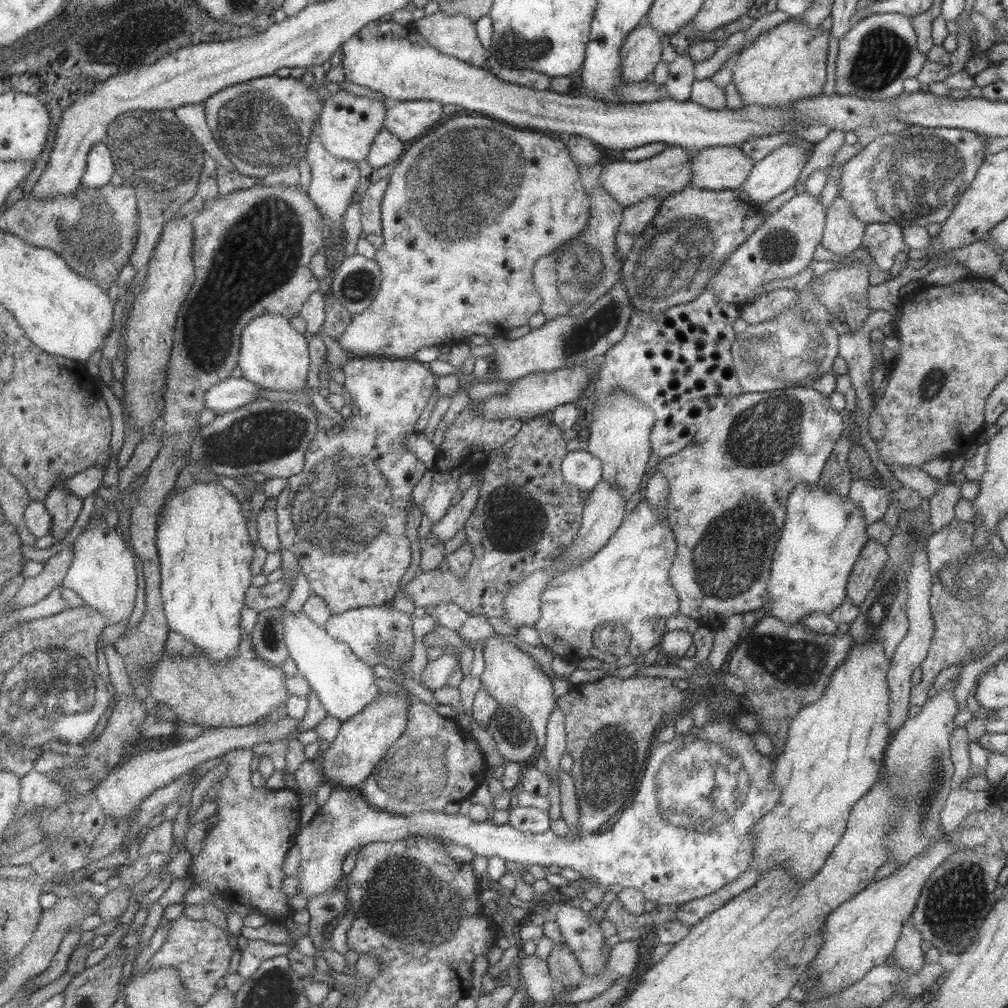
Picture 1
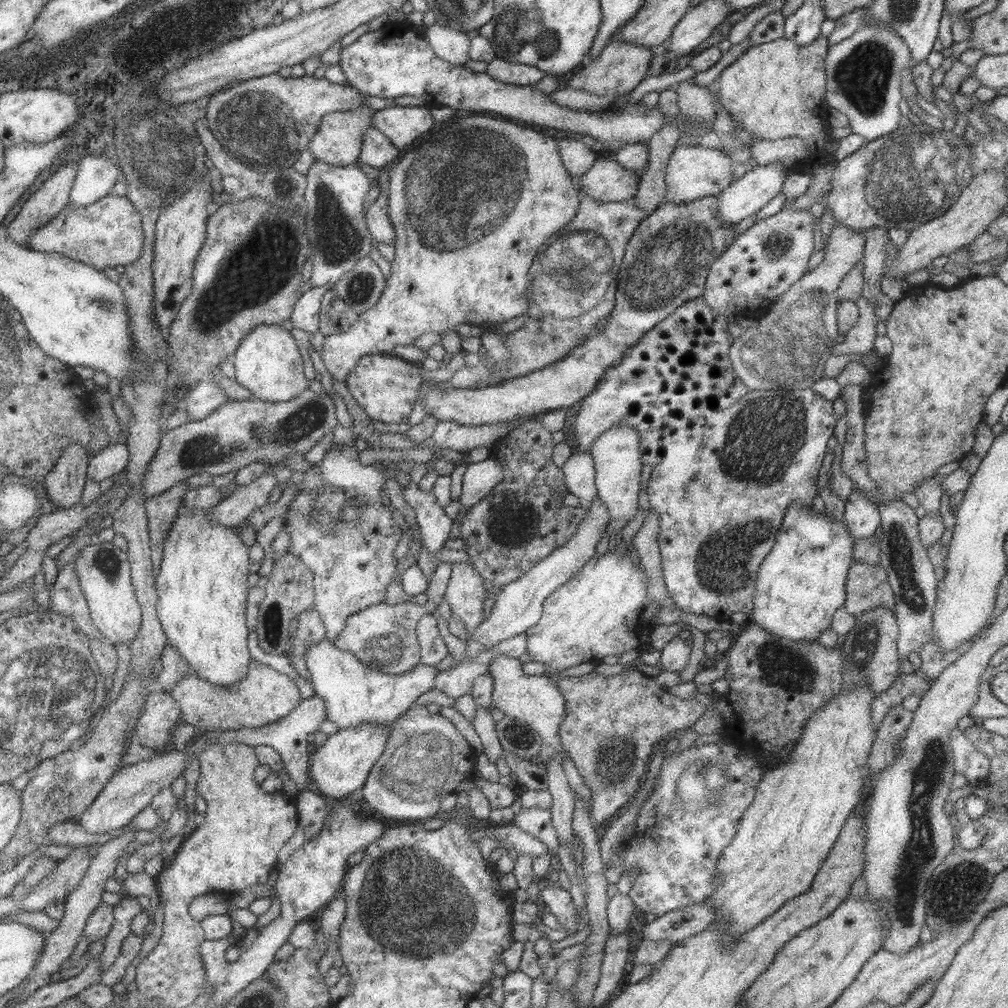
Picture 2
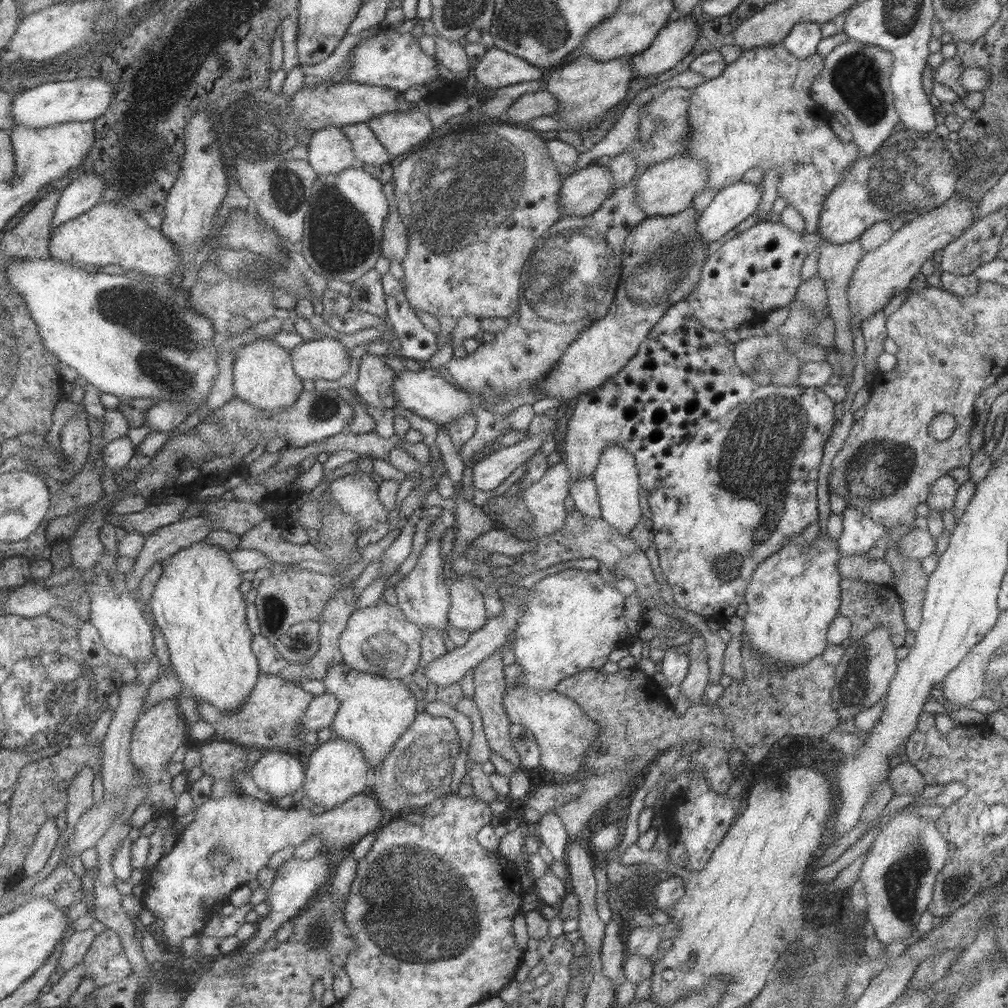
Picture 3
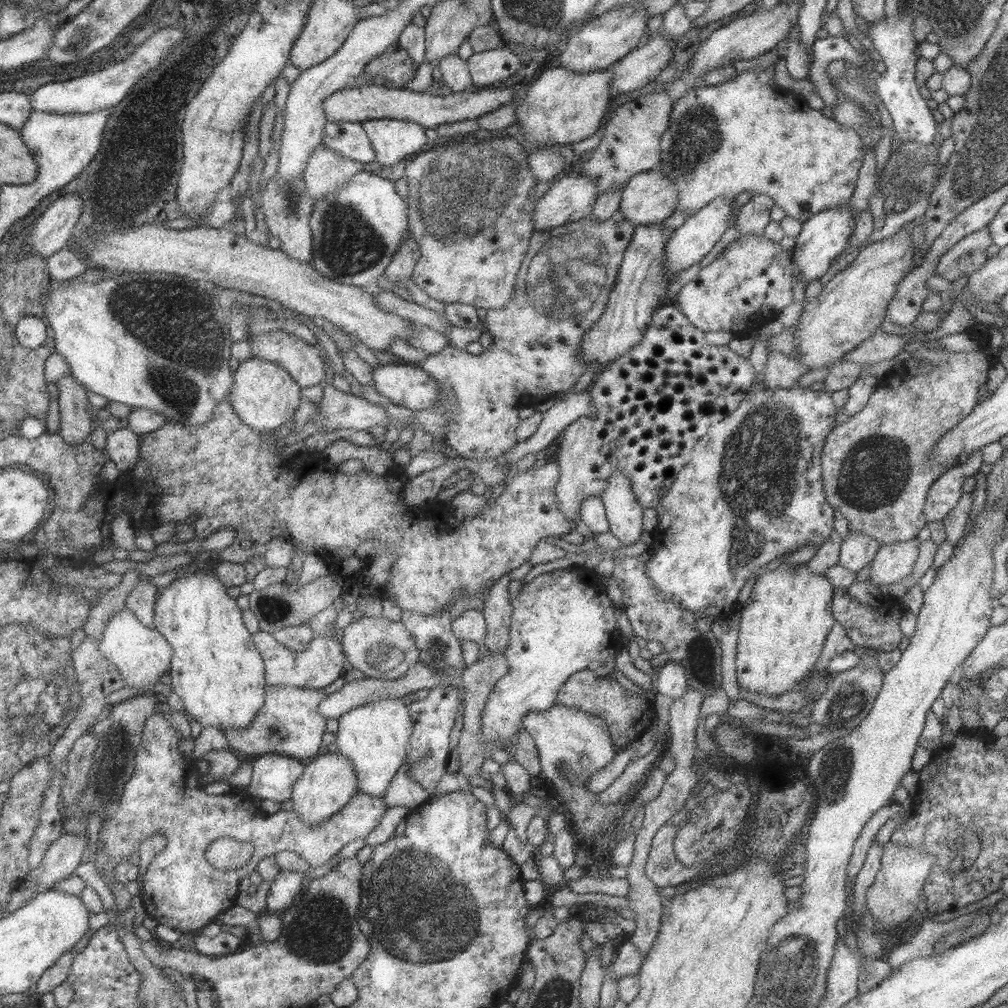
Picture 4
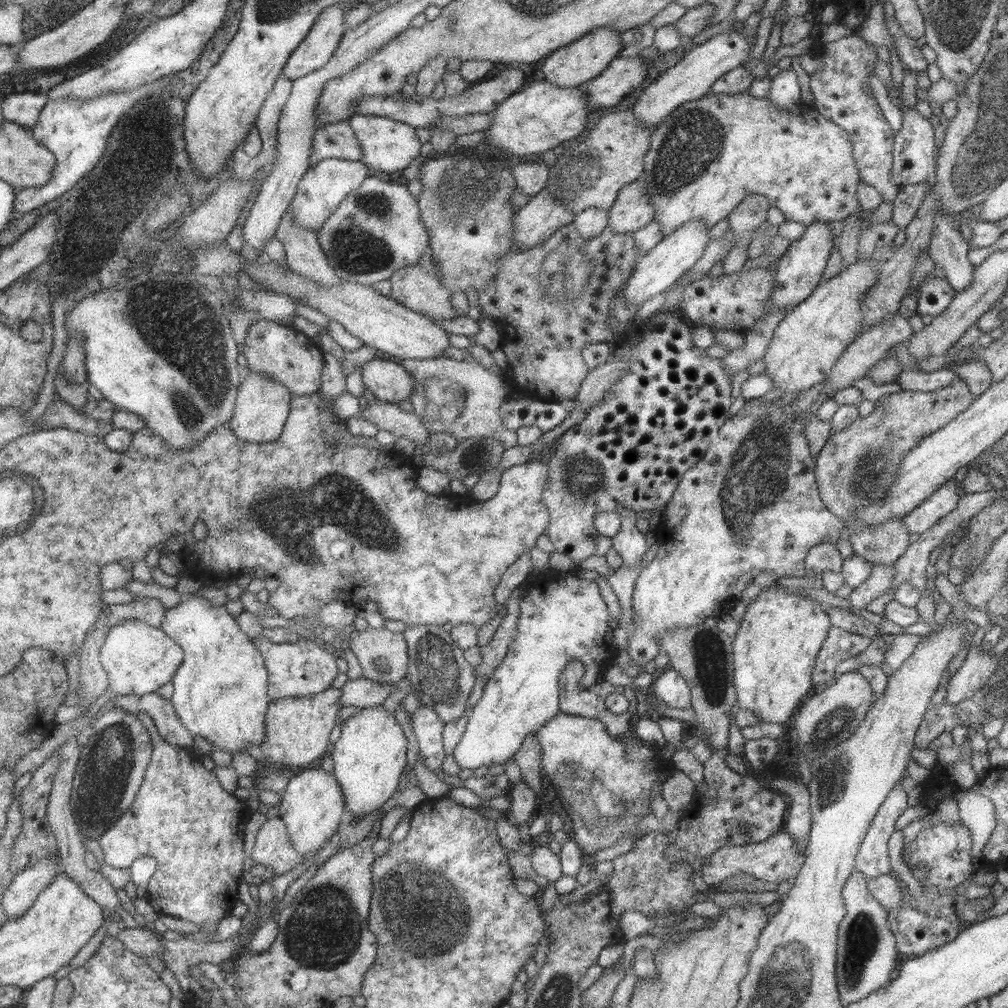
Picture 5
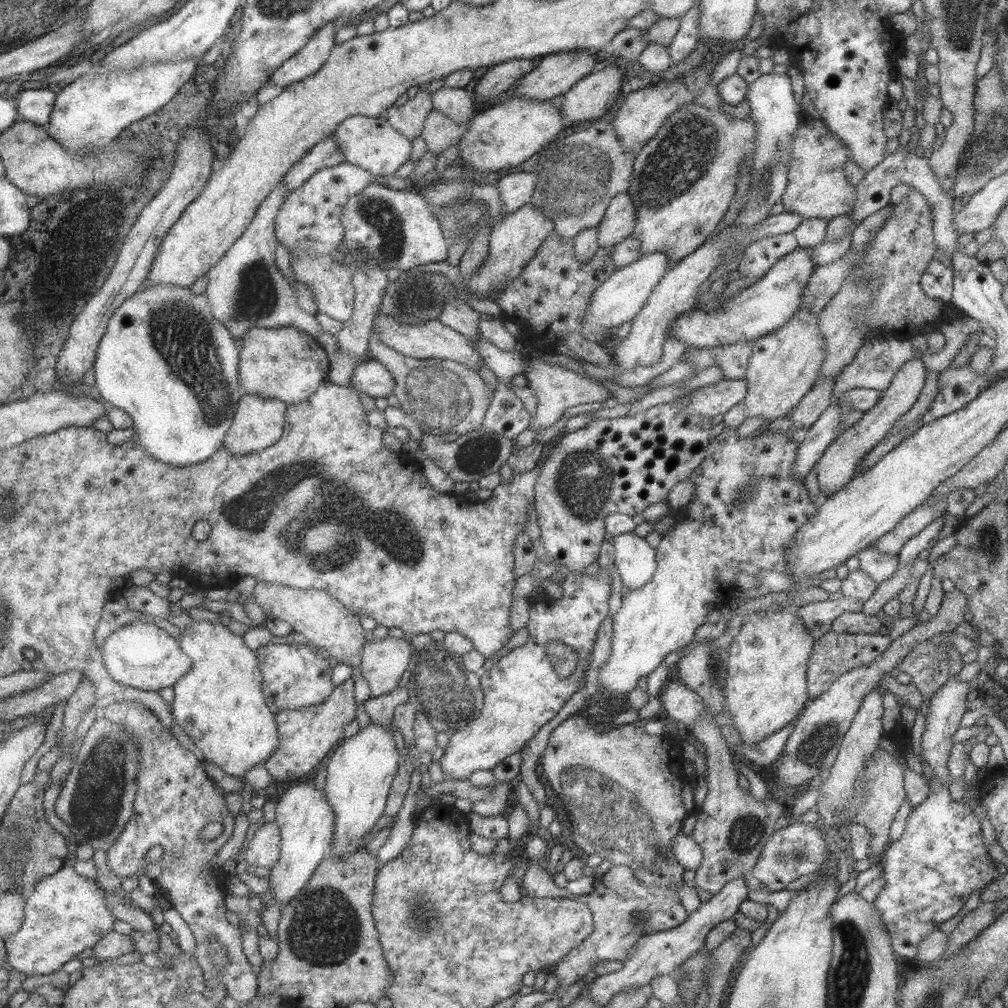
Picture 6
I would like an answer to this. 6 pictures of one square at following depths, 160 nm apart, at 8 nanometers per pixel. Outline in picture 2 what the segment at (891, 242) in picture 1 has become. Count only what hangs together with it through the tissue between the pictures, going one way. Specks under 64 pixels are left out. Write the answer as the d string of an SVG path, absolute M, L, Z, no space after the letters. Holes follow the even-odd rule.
M873 227L863 232L864 235L864 269L861 270L864 283L862 296L874 306L874 313L878 322L884 322L889 316L894 301L880 291L880 276L884 268L885 245L890 242L887 238L887 229Z

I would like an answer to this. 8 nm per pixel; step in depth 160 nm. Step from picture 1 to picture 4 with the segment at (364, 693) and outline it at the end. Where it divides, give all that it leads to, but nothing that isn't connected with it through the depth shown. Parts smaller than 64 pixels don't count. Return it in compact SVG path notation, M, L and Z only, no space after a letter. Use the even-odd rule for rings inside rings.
M391 697L356 706L338 719L336 747L354 766L359 793L382 797L390 780L403 764L413 719L401 697Z

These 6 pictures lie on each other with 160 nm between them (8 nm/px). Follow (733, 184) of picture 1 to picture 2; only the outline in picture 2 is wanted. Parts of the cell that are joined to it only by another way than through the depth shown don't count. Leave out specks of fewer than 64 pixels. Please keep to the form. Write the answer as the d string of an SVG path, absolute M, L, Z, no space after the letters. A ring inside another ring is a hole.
M679 145L673 149L664 170L665 196L659 205L665 203L684 203L696 198L709 195L717 195L727 188L734 178L731 158L713 148L705 148L701 145Z

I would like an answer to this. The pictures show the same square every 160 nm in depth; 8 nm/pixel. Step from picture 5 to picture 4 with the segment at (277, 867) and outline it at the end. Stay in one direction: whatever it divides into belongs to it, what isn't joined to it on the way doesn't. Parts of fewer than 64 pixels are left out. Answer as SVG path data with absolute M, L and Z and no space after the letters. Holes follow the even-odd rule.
M155 711L154 713L151 713L144 722L140 734L140 741L136 746L133 772L129 777L129 782L127 782L125 785L125 792L122 801L120 802L120 806L109 819L102 821L103 825L100 831L100 840L103 841L103 844L105 844L107 858L115 859L117 864L127 862L129 856L131 856L133 852L137 852L139 850L140 841L149 838L151 835L164 835L164 838L166 839L166 845L162 851L158 852L154 858L151 859L151 862L147 866L147 871L145 872L145 876L143 876L143 881L141 882L139 896L148 917L157 921L157 924L159 925L163 925L170 929L179 930L180 932L197 932L203 928L203 926L208 926L210 923L214 922L218 916L224 912L227 912L229 908L233 907L236 904L237 895L240 892L238 888L241 879L248 877L253 871L256 870L256 864L260 859L275 855L276 853L282 851L287 851L289 853L297 854L297 856L303 859L303 862L305 862L305 864L307 864L311 870L315 869L316 867L320 867L326 864L331 859L331 857L333 857L333 855L337 855L339 850L346 844L349 844L355 840L365 839L373 830L373 828L379 824L379 821L381 820L381 817L383 816L383 813L387 807L382 797L374 797L357 792L349 799L349 802L345 804L341 810L338 810L335 814L332 814L332 816L326 821L320 822L319 824L313 825L312 827L307 827L300 821L299 816L295 815L293 811L283 811L279 809L272 814L266 813L259 807L253 798L247 796L242 791L230 791L220 795L207 795L203 792L204 786L197 782L197 778L199 777L199 769L197 765L197 761L194 764L191 764L191 762L187 762L183 756L179 758L179 752L177 752L176 729L173 728L173 725L165 718L165 716L161 714L161 712ZM221 837L228 837L239 842L249 842L249 844L253 845L254 854L252 855L252 858L247 862L247 865L243 866L239 871L221 871L213 869L211 865L207 864L207 860L205 860L205 850L207 846L211 844L211 841L217 840L217 838Z

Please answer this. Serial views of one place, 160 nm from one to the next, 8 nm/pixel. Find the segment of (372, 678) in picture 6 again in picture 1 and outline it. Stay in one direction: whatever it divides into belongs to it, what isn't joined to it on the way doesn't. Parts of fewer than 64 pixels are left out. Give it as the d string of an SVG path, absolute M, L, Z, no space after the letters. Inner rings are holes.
M379 605L352 608L339 614L330 614L324 629L329 636L344 643L359 660L373 667L376 664L392 668L405 665L410 660L413 649L413 634L409 614L395 609L381 608Z

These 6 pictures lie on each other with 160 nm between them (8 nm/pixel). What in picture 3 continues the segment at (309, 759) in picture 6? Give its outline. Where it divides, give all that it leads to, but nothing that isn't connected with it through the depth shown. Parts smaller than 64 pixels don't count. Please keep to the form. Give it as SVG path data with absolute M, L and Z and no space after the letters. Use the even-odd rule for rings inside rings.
M259 673L248 697L229 712L218 711L213 705L195 698L200 719L208 722L217 736L236 745L256 746L264 750L281 750L297 754L304 743L298 732L298 720L314 696L301 689L299 684L275 675Z

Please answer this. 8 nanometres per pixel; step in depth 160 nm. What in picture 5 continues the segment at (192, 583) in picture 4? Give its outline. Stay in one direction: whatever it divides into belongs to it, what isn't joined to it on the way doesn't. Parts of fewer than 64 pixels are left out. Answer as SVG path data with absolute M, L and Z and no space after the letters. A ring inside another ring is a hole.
M192 593L190 595L181 597L180 602L173 606L172 608L166 608L163 613L163 618L160 620L159 629L162 629L172 640L184 650L183 662L177 667L175 674L172 676L173 691L170 698L173 708L175 709L177 718L188 728L188 731L193 736L201 736L204 738L211 746L213 750L222 750L229 753L232 757L238 754L239 751L245 751L244 748L249 744L257 744L263 740L264 737L264 720L265 711L267 710L267 705L270 700L267 696L267 681L268 672L266 671L264 660L262 656L257 651L257 648L252 644L251 639L243 634L243 631L237 626L237 621L227 610L224 605L215 606L211 604L206 598L203 598L197 593Z

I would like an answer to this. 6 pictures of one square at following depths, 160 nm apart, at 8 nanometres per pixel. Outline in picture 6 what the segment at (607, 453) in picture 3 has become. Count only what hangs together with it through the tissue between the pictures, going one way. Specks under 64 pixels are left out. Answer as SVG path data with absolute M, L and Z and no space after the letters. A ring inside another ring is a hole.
M633 531L614 536L612 543L622 586L631 590L645 584L656 569L655 549Z

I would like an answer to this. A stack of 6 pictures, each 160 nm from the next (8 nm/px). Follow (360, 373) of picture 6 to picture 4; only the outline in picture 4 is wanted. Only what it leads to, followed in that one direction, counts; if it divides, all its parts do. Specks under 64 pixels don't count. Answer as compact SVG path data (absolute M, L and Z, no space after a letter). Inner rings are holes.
M383 364L372 369L373 388L391 404L411 411L433 410L439 401L437 381L413 365Z

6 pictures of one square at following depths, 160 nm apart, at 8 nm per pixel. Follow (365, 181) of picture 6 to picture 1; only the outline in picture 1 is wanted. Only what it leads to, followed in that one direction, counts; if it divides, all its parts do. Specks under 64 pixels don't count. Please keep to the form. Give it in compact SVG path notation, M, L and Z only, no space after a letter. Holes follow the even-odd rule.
M340 85L337 92L330 93L325 100L322 100L318 116L320 126L318 139L329 154L351 163L359 162L366 158L375 135L384 128L388 105L389 103L384 105L384 102L374 98L356 96Z

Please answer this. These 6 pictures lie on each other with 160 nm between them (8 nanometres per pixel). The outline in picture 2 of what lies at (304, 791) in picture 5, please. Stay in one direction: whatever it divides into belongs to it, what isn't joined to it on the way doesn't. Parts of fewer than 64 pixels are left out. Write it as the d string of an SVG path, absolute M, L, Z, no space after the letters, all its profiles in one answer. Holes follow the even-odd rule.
M368 724L344 729L338 728L337 732L328 736L323 745L310 754L308 770L310 778L314 781L321 796L333 801L361 788L367 775L370 774L371 767L382 755L390 732L390 726Z

